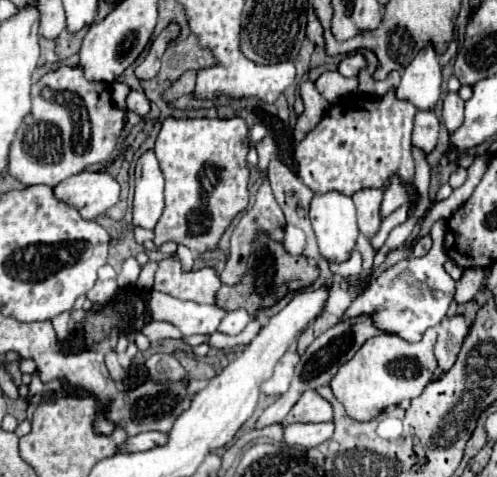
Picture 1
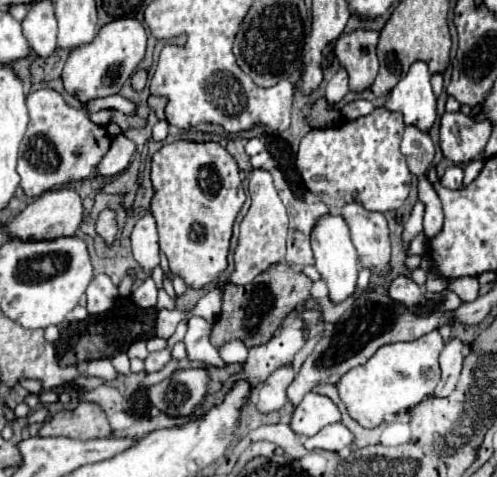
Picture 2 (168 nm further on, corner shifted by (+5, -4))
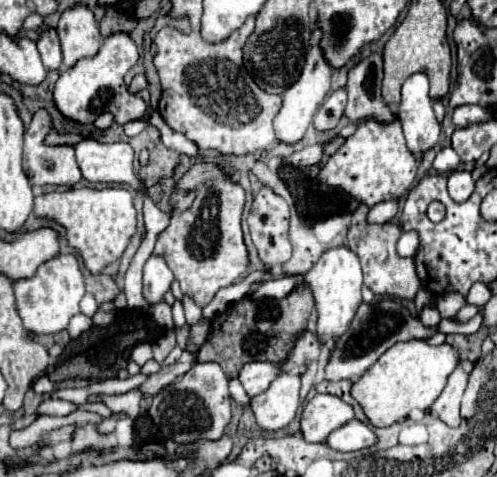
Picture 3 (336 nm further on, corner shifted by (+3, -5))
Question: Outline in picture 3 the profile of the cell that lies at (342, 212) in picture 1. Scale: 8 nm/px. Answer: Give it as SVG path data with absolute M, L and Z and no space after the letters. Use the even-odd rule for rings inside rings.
M347 245L327 249L319 257L315 267L305 275L305 281L311 285L311 291L315 297L315 307L319 313L317 335L321 337L321 341L329 339L331 335L339 337L341 333L345 333L349 329L349 323L351 323L359 303L363 301L361 299L363 273L361 273L361 265L357 263L357 255L353 255L353 251L349 251Z

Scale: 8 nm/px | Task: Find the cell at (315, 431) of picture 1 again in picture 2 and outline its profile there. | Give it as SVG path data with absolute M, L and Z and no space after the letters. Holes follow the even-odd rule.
M341 422L325 426L319 434L315 434L313 438L305 438L303 444L307 450L333 450L333 452L341 452L345 448L349 448L353 444L355 436L351 434L351 430L347 426L343 426Z

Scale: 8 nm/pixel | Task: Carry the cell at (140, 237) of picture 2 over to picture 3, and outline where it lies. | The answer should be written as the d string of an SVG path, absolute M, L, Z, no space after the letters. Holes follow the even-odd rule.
M153 253L145 267L143 267L143 295L149 303L157 303L163 299L163 295L169 291L169 285L173 281L173 273L169 271L165 259L161 255Z

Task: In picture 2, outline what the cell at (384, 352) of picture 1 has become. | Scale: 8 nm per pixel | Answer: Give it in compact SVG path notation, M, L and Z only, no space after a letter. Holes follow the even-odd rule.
M433 330L433 332L421 336L421 338L413 340L413 342L395 342L395 344L381 346L365 364L349 370L337 382L337 388L339 388L341 400L347 404L347 410L351 414L351 418L355 418L365 428L377 428L385 420L385 414L397 414L399 410L413 408L423 398L433 396L433 390L435 390L435 386L439 382L439 376L441 376L441 370L439 370L439 354L441 354L443 346L445 346L445 342L443 342L441 334L437 330Z

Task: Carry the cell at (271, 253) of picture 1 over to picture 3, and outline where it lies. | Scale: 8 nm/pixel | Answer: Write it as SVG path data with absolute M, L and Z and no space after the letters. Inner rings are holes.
M253 283L249 295L229 307L223 315L211 321L211 337L199 351L199 361L217 361L229 377L239 375L239 369L249 361L283 361L295 337L305 331L309 315L315 307L313 293L307 283L297 285L283 299L253 299L251 295L261 283Z

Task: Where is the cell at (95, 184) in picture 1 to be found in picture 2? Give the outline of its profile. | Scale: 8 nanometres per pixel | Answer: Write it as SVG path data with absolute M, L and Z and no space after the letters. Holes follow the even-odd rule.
M53 190L53 192L45 192L39 200L31 202L19 216L15 216L13 222L5 224L3 230L7 238L19 238L27 242L57 240L63 236L73 236L81 224L81 218L83 218L83 206L79 194L73 190Z

